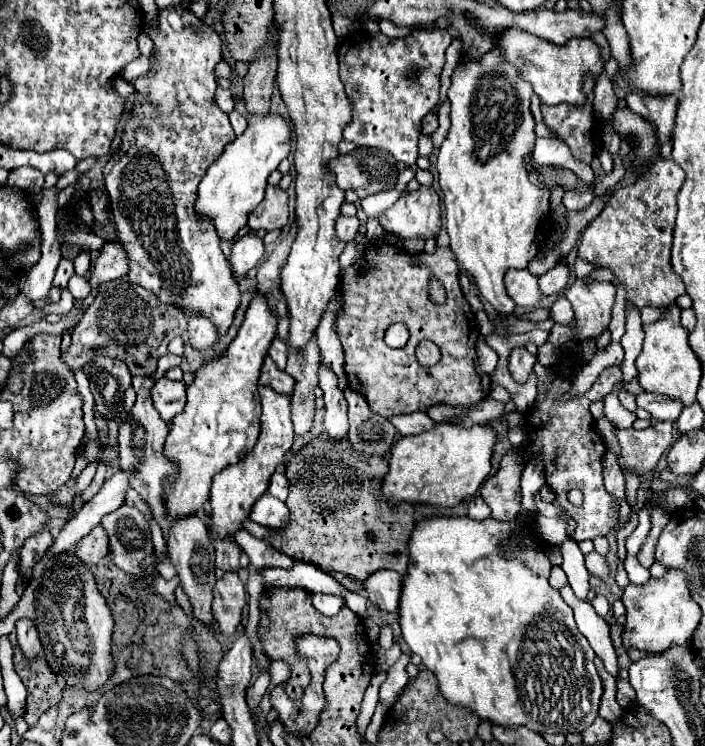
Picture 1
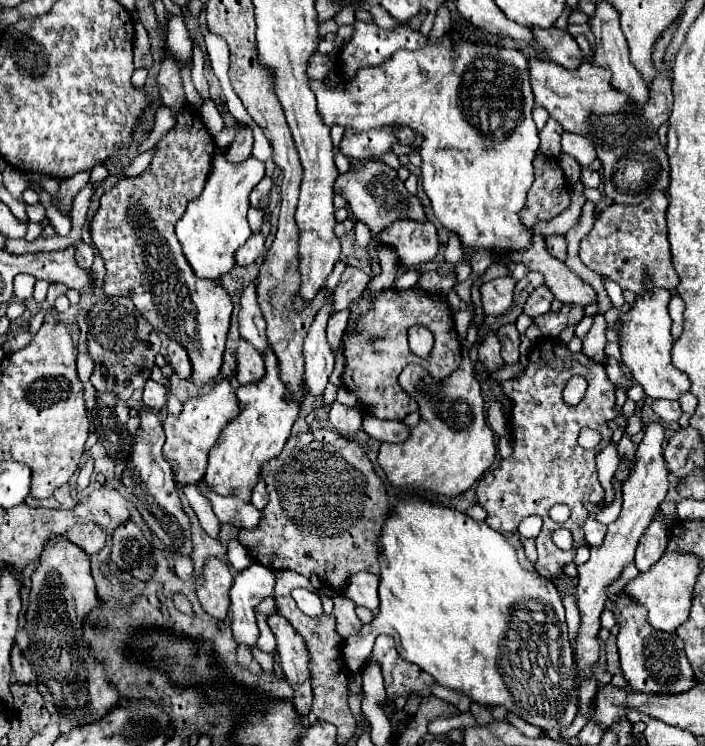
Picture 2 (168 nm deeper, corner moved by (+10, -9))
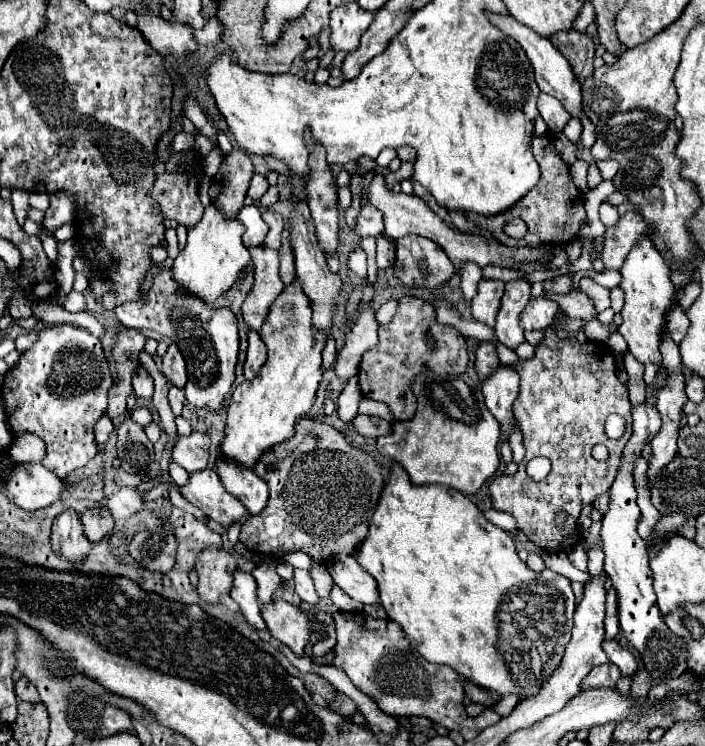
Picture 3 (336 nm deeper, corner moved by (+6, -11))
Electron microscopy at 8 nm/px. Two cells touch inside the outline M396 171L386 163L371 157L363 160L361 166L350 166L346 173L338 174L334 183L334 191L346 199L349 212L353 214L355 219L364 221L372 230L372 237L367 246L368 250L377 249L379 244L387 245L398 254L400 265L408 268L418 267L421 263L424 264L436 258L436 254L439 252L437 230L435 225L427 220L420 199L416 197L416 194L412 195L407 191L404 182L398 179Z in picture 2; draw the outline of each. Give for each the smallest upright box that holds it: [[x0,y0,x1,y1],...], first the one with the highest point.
[[334,157,427,249],[378,219,439,268]]

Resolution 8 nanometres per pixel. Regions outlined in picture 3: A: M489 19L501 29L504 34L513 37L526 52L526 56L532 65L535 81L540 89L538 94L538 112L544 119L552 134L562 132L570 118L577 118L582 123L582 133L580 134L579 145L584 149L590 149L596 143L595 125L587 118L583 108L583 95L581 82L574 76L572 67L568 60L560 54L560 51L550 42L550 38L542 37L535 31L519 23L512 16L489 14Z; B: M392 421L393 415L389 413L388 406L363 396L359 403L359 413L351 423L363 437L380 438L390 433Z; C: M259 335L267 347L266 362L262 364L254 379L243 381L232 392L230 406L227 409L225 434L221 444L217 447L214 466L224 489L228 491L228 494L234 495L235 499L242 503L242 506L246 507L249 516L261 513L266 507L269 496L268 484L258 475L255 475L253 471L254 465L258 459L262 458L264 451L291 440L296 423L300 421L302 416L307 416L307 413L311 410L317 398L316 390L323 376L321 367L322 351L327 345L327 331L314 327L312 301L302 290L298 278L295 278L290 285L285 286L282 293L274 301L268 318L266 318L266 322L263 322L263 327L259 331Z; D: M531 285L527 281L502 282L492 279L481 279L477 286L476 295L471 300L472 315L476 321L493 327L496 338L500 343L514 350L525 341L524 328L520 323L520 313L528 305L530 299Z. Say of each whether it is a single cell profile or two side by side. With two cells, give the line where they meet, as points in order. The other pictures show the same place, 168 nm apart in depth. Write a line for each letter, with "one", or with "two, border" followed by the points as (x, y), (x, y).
A: two, border (541, 92), (551, 94), (571, 117)
B: two, border (359, 413), (374, 414), (391, 422)
C: two, border (221, 444), (220, 450), (227, 457), (252, 468)
D: two, border (505, 282), (498, 305), (493, 327)

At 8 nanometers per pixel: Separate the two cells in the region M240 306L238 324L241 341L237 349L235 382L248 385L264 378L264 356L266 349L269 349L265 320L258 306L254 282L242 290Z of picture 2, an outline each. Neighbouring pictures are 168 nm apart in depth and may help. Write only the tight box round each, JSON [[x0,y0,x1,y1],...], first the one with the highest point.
[[238,283,269,358],[235,339,265,385]]

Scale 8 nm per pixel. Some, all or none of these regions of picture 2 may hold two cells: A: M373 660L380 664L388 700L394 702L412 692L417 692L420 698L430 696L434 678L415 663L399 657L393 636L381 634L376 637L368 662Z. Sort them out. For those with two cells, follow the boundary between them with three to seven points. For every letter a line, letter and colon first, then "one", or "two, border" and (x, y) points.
A: one

